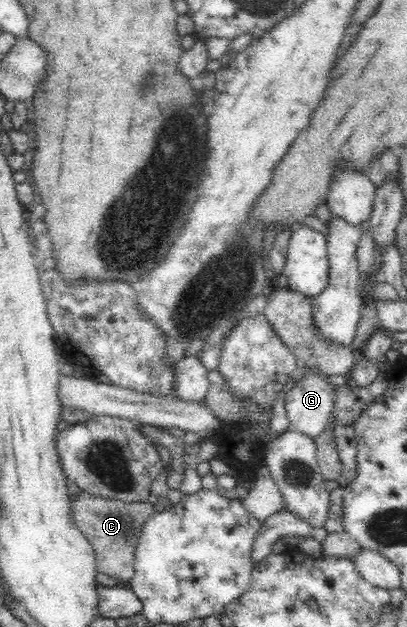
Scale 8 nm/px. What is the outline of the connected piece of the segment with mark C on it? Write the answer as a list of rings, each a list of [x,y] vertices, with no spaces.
[[[86,491],[71,495],[73,522],[93,545],[98,572],[116,580],[128,582],[134,576],[135,551],[147,519],[155,515],[153,501],[125,503],[105,499]]]

